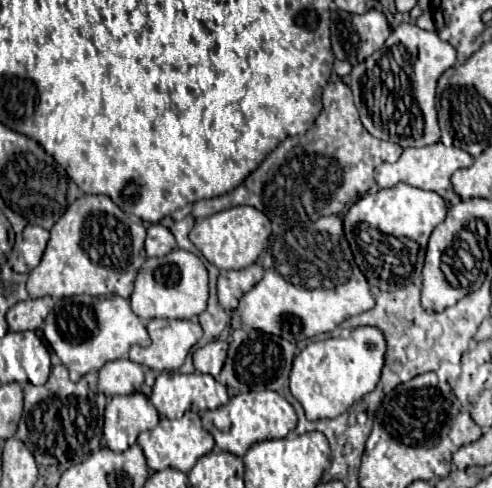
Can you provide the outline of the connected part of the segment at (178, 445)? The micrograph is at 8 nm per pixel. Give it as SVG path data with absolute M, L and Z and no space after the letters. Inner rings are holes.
M186 412L182 418L178 420L168 420L168 418L160 418L160 424L154 430L142 432L138 436L138 444L144 450L146 462L152 470L166 470L166 468L176 468L180 472L190 472L192 466L196 464L196 460L208 452L212 452L214 448L214 438L212 434L208 434L202 424L200 424L200 416L196 412Z

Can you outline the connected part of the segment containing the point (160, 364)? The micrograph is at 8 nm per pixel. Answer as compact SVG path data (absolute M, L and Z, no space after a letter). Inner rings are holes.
M150 320L148 322L148 334L152 338L152 344L142 348L142 346L132 346L130 348L130 360L136 364L142 364L150 370L178 370L184 364L184 358L188 356L190 348L202 338L202 328L198 322L192 320Z

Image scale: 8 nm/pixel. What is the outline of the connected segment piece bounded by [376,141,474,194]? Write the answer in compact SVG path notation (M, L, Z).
M454 141L452 148L448 148L442 144L442 142L436 142L432 146L422 146L422 148L406 148L402 152L402 156L394 162L394 164L382 164L378 166L376 170L376 182L380 188L392 188L396 186L398 182L406 182L410 186L416 186L416 188L422 188L422 190L432 190L432 192L446 192L452 188L450 184L450 176L458 170L458 168L468 168L472 166L472 156L464 150L456 148Z

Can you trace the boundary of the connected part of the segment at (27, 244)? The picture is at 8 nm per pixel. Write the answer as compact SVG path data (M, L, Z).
M26 226L22 232L22 244L14 244L8 264L14 272L28 274L42 260L44 248L48 244L48 230L40 226Z

